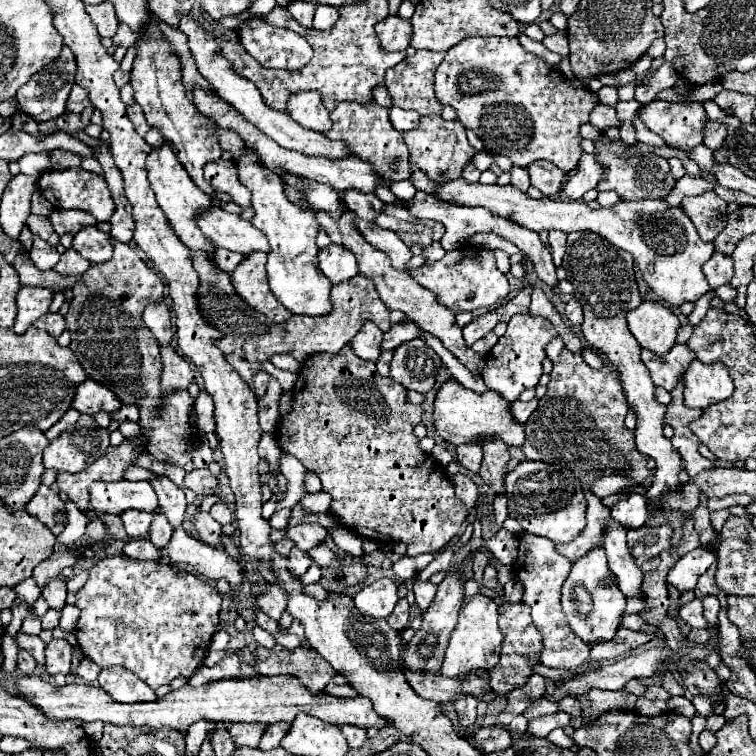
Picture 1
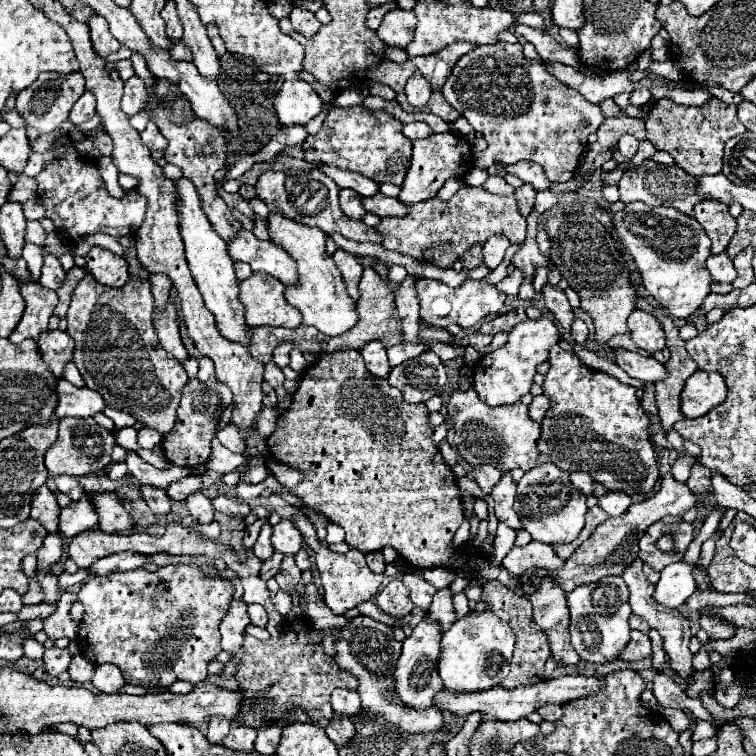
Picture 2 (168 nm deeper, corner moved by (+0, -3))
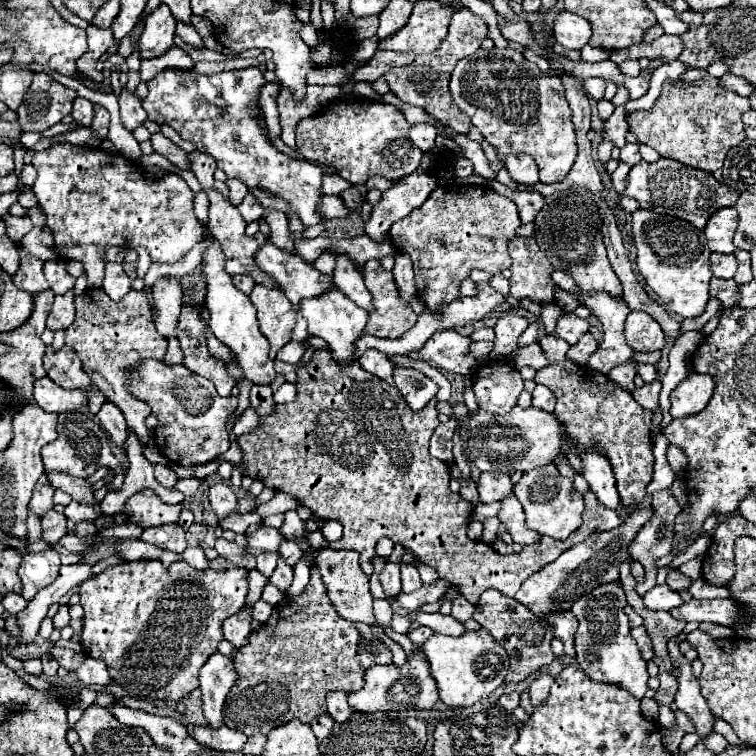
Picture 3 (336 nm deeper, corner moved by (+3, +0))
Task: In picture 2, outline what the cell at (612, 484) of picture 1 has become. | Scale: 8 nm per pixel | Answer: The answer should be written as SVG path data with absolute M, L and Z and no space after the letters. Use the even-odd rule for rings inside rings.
M583 471L571 473L571 483L573 483L573 487L577 487L583 495L593 495L593 481L589 479L587 473L583 473Z

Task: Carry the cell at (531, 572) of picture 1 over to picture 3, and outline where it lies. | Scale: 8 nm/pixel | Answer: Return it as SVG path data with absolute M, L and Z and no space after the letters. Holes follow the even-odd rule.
M558 612L558 614L550 614L546 620L552 626L554 636L564 642L564 652L568 656L574 656L574 632L578 626L574 614L572 612Z

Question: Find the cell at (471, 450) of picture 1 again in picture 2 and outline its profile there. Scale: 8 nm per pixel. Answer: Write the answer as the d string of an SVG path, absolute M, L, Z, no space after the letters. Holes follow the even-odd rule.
M483 465L483 467L473 467L473 479L477 481L477 485L483 489L483 493L491 493L493 485L499 481L501 471L493 465Z

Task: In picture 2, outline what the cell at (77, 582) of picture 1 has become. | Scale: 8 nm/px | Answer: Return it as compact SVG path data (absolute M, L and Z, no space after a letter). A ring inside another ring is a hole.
M65 591L57 603L57 609L53 615L49 615L43 621L43 631L47 633L49 639L59 639L59 637L67 637L67 639L75 639L77 637L77 623L71 621L69 609L75 601L75 593Z

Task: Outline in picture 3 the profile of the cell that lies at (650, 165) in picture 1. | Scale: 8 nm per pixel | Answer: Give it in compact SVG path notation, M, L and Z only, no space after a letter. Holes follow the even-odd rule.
M660 158L654 164L648 164L642 160L638 166L634 166L630 170L628 188L626 188L624 196L634 196L640 202L640 206L646 210L688 220L690 224L694 224L696 228L702 230L706 226L706 222L710 220L712 212L734 206L736 200L740 198L740 192L718 182L710 172L688 168L670 158Z

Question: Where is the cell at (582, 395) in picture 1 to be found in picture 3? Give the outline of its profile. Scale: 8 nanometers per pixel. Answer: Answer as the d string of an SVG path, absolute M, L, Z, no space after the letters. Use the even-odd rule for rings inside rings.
M546 334L540 338L538 344L542 346L550 364L536 372L534 382L548 386L558 400L554 414L568 432L568 442L562 448L562 454L566 454L572 440L578 440L578 452L582 452L592 440L596 440L600 452L608 456L608 460L612 462L622 506L628 508L640 504L646 496L646 486L652 480L652 466L654 466L650 435L652 412L644 410L628 390L620 388L610 378L590 368L586 368L584 372L584 366L572 364L566 358L566 352L570 348L566 340Z

